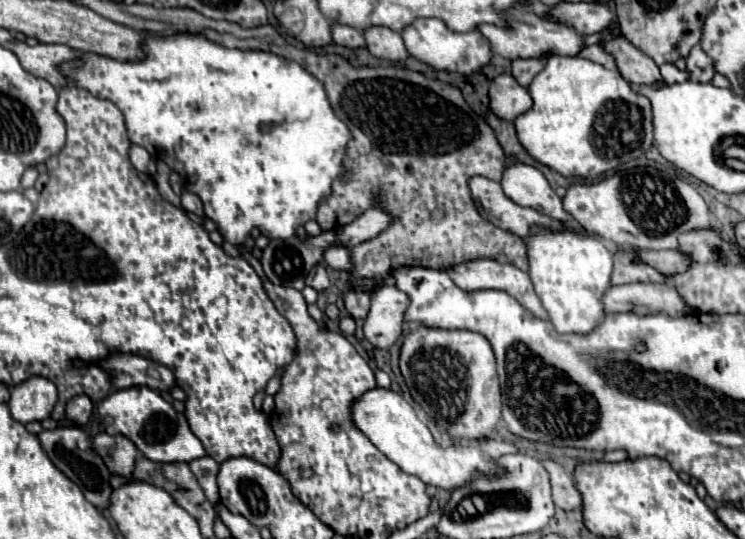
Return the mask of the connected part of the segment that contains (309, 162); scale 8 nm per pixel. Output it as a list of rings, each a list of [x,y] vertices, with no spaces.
[[[146,36],[144,42],[144,54],[146,58],[142,62],[118,62],[106,56],[98,56],[98,54],[82,54],[82,58],[78,62],[68,62],[62,66],[64,74],[68,74],[78,88],[90,90],[90,94],[94,94],[96,98],[104,98],[114,102],[122,114],[124,114],[124,122],[126,122],[126,130],[130,136],[132,144],[138,144],[142,148],[146,148],[156,160],[164,160],[170,164],[170,168],[174,168],[182,182],[184,188],[188,192],[194,192],[200,196],[202,204],[204,204],[204,214],[208,218],[212,218],[218,226],[222,236],[230,242],[230,244],[244,244],[248,232],[258,226],[260,232],[268,238],[290,238],[296,234],[296,228],[302,226],[306,220],[312,220],[318,208],[318,202],[326,196],[330,196],[330,184],[344,172],[342,168],[342,158],[344,158],[344,150],[346,144],[350,140],[350,132],[346,128],[344,122],[340,122],[336,118],[336,114],[332,112],[324,86],[312,76],[308,74],[302,66],[298,66],[292,60],[280,58],[276,54],[270,52],[260,52],[260,50],[230,50],[224,46],[218,46],[202,36],[170,36],[170,38],[158,38],[158,36]]]

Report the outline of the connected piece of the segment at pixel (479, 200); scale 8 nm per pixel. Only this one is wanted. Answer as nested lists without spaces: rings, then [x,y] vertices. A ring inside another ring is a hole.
[[[474,176],[474,178],[470,178],[470,194],[472,194],[474,204],[478,206],[478,212],[482,214],[482,218],[486,218],[488,222],[494,222],[494,226],[498,226],[498,228],[502,228],[502,230],[506,230],[506,232],[512,232],[512,234],[520,236],[522,240],[526,240],[526,238],[530,236],[532,226],[542,226],[542,228],[548,228],[548,230],[564,230],[564,228],[568,228],[568,230],[574,230],[574,232],[578,232],[578,234],[588,234],[582,226],[574,226],[574,224],[568,224],[568,226],[566,226],[566,224],[562,224],[562,222],[558,222],[558,220],[554,220],[554,218],[550,218],[550,216],[544,216],[544,214],[536,212],[534,208],[518,206],[516,202],[512,202],[512,200],[504,194],[500,182],[494,182],[494,180],[490,180],[490,178],[484,178],[484,176]]]

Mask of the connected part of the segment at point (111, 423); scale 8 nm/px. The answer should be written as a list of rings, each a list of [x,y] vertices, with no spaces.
[[[132,386],[112,392],[98,404],[98,414],[108,434],[122,434],[130,438],[152,462],[192,462],[206,454],[202,442],[188,428],[186,416],[176,412],[162,394],[148,386]]]

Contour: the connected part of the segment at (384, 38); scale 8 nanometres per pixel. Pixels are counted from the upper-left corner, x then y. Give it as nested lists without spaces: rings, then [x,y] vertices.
[[[368,28],[364,32],[368,52],[380,60],[390,62],[404,62],[408,58],[404,40],[398,32],[392,32],[390,28]]]

